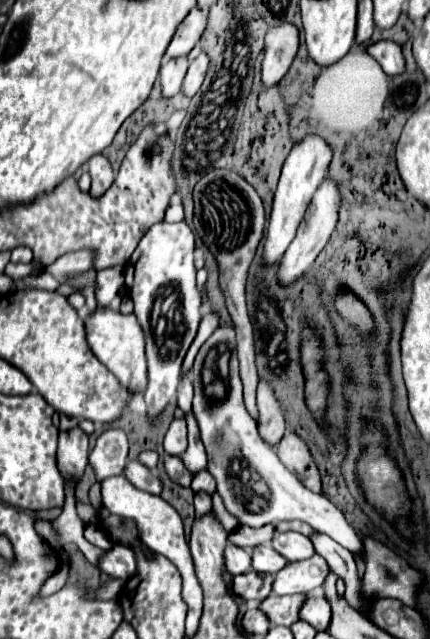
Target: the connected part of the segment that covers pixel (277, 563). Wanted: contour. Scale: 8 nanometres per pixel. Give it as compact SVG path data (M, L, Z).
M258 546L252 550L252 568L256 572L268 572L268 574L276 574L278 570L282 570L288 564L286 558L282 558L282 554L274 552L272 546Z

